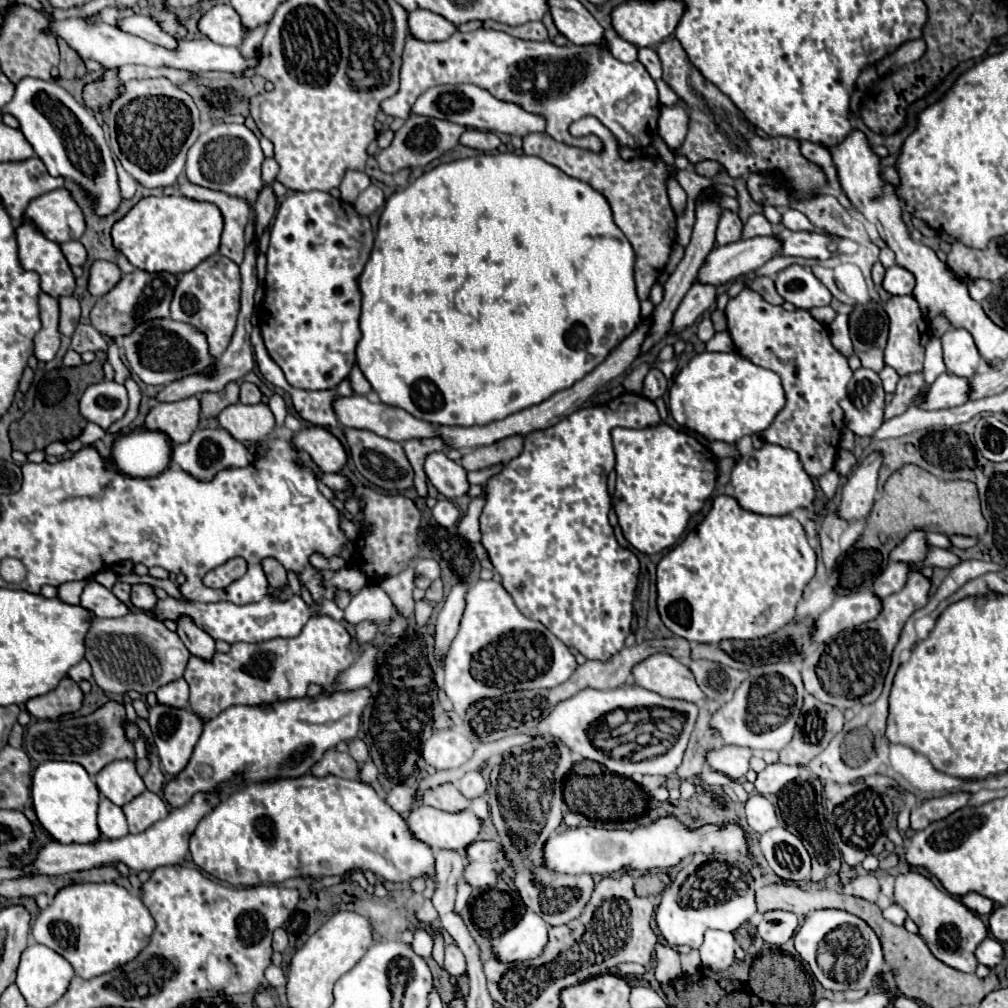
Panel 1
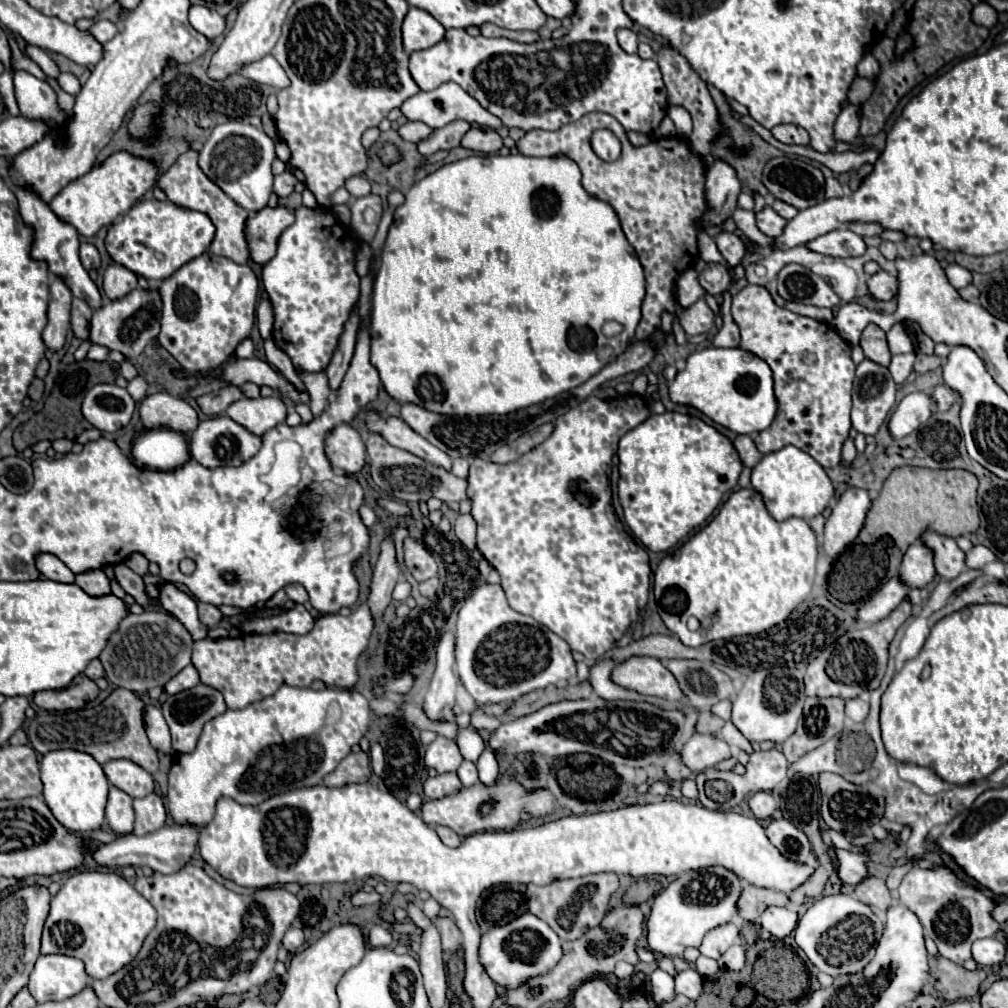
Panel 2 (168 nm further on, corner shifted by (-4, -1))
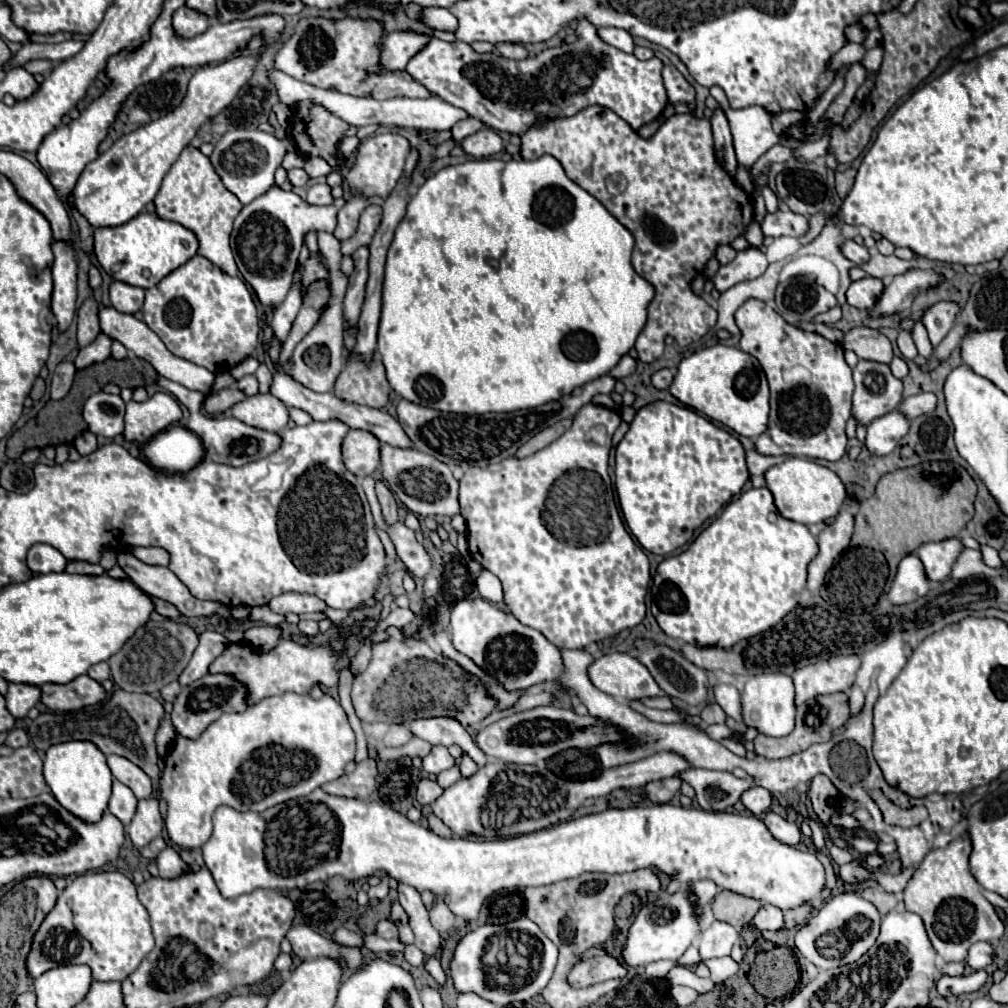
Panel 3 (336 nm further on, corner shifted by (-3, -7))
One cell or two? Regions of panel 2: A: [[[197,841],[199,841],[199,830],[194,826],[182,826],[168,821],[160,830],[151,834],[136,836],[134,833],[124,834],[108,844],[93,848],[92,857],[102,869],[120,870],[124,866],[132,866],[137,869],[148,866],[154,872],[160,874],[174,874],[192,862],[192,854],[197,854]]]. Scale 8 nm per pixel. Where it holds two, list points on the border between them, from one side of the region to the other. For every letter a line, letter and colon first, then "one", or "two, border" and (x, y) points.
A: one

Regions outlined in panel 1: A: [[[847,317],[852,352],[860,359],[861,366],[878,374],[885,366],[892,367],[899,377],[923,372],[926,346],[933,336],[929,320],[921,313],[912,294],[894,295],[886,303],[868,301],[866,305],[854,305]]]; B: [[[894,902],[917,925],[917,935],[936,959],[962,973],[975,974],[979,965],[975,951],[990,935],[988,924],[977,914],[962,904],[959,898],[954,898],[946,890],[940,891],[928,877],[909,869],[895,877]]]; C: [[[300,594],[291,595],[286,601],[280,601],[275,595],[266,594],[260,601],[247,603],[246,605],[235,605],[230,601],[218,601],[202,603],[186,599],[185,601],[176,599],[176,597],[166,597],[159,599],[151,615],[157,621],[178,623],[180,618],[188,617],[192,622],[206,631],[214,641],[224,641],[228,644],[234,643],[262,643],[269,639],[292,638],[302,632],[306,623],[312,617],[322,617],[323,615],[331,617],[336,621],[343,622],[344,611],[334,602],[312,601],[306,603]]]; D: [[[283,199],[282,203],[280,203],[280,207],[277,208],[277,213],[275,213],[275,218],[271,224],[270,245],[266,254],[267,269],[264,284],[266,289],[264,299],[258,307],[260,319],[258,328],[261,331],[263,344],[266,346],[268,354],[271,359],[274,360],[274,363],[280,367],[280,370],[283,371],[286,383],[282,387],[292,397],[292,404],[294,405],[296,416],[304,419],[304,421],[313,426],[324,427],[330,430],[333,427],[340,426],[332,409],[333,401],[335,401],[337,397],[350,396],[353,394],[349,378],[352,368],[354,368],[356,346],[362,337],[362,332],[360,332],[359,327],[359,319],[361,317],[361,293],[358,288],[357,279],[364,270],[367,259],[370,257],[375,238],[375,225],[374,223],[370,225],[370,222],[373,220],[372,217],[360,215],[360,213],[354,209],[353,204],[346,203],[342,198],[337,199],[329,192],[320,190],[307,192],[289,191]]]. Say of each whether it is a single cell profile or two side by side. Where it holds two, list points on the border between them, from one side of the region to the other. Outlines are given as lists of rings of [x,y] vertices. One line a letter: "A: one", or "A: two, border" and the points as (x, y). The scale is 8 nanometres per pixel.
A: two, border (884, 303), (884, 309), (888, 317), (888, 334), (883, 352), (885, 365)
B: one
C: one
D: two, border (348, 379), (345, 378), (334, 388), (325, 390), (297, 388), (286, 383)

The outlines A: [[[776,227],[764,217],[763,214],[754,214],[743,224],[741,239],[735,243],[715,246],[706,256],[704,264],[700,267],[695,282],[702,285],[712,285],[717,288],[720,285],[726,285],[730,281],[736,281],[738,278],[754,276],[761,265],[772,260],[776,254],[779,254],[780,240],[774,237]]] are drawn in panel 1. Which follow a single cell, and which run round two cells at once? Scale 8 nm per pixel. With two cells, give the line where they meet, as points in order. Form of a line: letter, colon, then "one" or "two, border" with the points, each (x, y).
A: two, border (772, 234), (756, 236), (741, 238)

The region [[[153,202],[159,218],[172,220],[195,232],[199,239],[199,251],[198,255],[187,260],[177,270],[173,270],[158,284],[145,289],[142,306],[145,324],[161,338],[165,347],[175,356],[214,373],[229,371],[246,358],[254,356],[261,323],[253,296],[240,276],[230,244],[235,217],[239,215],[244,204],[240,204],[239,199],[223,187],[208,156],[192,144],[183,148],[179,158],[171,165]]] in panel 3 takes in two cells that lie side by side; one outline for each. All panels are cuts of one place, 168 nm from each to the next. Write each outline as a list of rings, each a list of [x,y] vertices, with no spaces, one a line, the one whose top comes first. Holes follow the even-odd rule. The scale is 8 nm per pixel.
[[[190,144],[183,148],[179,158],[163,177],[153,202],[159,218],[172,220],[195,232],[199,239],[198,255],[207,258],[229,276],[240,276],[230,239],[235,217],[244,204],[240,204],[239,199],[223,187],[208,156],[202,154],[199,147]]]
[[[196,255],[162,278],[158,284],[145,289],[142,311],[145,324],[161,338],[169,352],[218,373],[229,371],[246,358],[254,356],[261,323],[255,305],[241,276],[229,276],[207,258]]]

